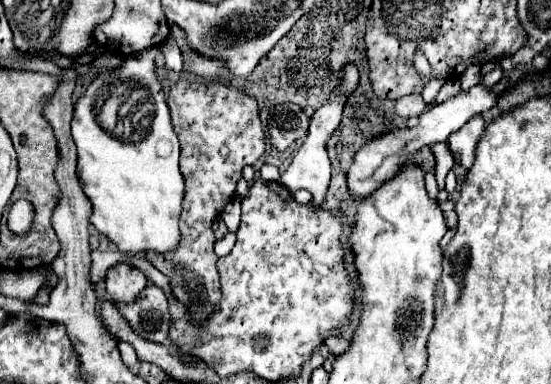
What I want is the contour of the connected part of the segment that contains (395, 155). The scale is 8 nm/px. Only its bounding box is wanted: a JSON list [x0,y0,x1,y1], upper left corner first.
[346,79,508,197]

